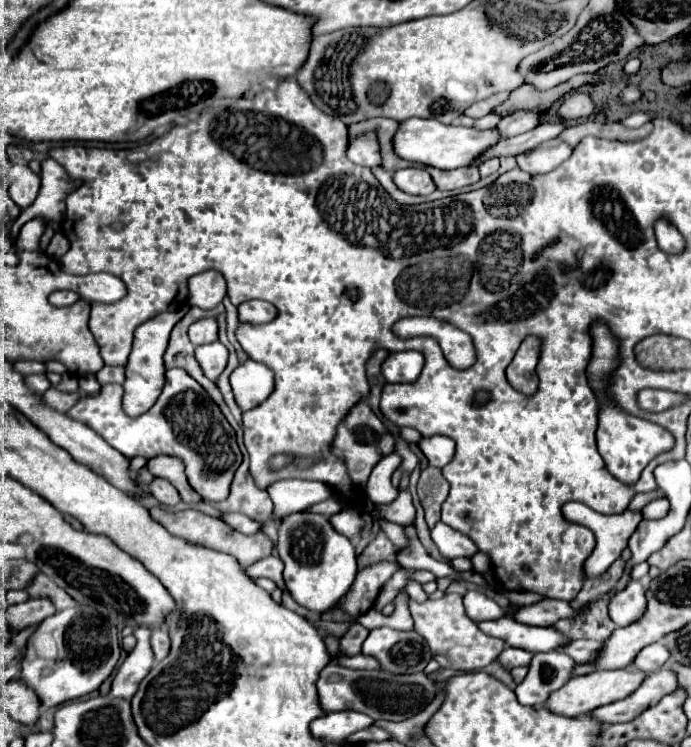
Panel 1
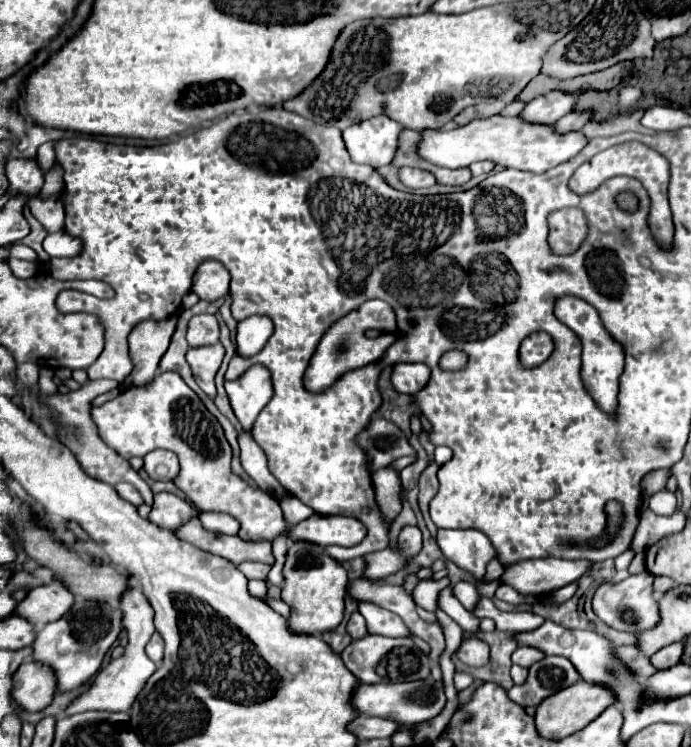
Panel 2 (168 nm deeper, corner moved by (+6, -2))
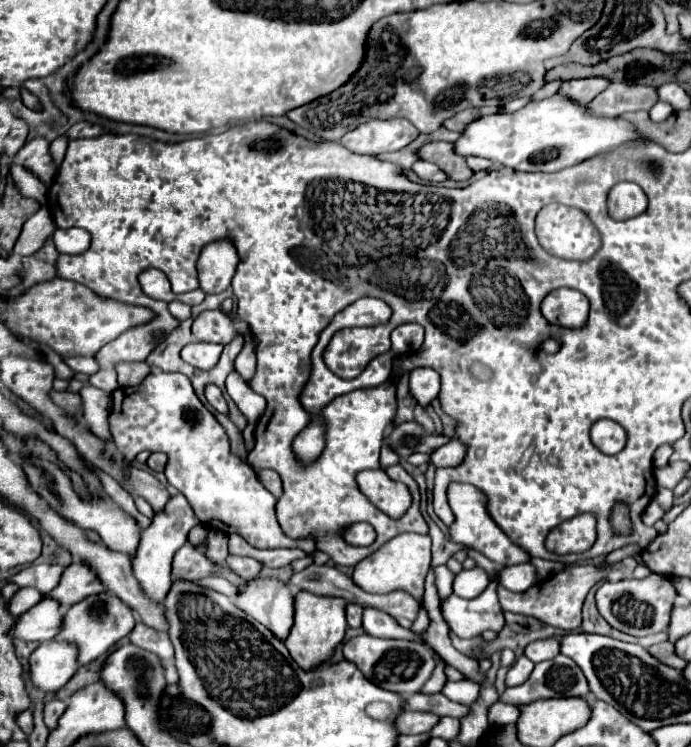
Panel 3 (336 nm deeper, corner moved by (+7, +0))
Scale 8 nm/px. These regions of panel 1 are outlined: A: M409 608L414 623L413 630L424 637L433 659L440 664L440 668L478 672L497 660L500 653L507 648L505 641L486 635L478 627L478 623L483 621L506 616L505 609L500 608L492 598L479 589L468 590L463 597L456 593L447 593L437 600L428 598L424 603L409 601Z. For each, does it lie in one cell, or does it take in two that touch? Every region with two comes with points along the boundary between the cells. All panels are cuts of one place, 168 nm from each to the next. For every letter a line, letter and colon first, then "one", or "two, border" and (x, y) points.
A: two, border (463, 597), (462, 604), (465, 613), (477, 624)

